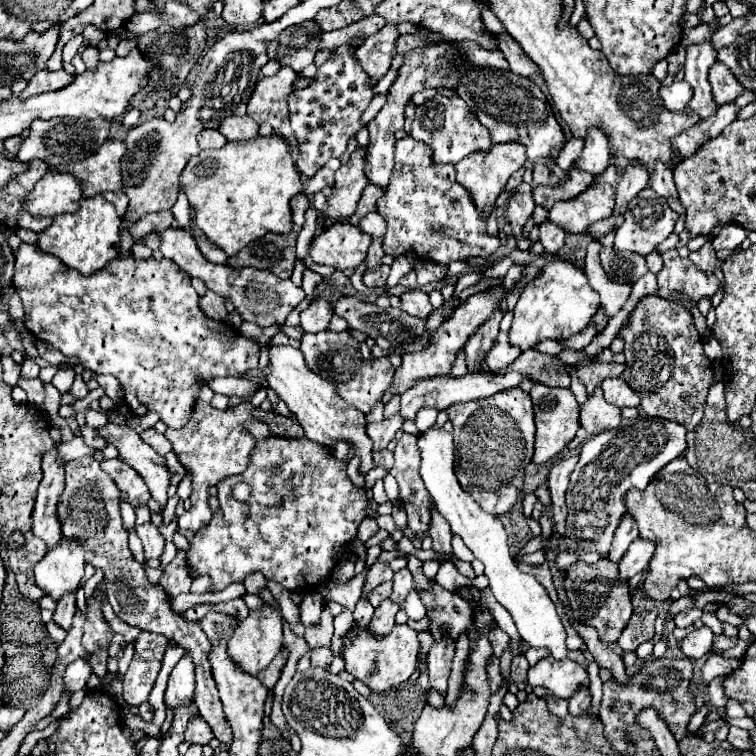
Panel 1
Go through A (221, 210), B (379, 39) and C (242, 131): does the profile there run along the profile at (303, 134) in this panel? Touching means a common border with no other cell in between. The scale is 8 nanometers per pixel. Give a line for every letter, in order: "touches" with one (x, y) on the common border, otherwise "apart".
A: touches (299, 171)
B: touches (362, 67)
C: apart

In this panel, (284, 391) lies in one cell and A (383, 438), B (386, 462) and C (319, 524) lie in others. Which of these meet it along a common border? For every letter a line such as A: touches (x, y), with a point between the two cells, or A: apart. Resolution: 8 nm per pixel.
A: touches (369, 437)
B: touches (373, 459)
C: touches (316, 440)

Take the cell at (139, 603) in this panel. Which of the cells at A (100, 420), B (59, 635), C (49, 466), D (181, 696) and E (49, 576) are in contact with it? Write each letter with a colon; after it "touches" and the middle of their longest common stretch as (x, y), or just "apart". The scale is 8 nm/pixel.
A: apart
B: apart
C: touches (59, 500)
D: touches (194, 674)
E: touches (81, 545)

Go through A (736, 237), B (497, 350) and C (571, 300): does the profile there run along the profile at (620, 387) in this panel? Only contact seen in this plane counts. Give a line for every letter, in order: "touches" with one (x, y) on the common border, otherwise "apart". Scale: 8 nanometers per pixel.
A: apart
B: apart
C: apart

